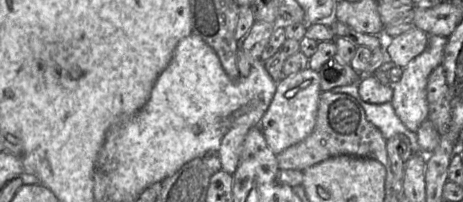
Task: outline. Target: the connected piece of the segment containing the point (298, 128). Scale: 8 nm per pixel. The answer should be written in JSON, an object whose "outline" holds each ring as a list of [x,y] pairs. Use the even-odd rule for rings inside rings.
{"outline":[[[309,67],[277,83],[275,95],[260,122],[260,128],[271,151],[278,155],[303,141],[314,130],[321,94],[319,72]]]}

